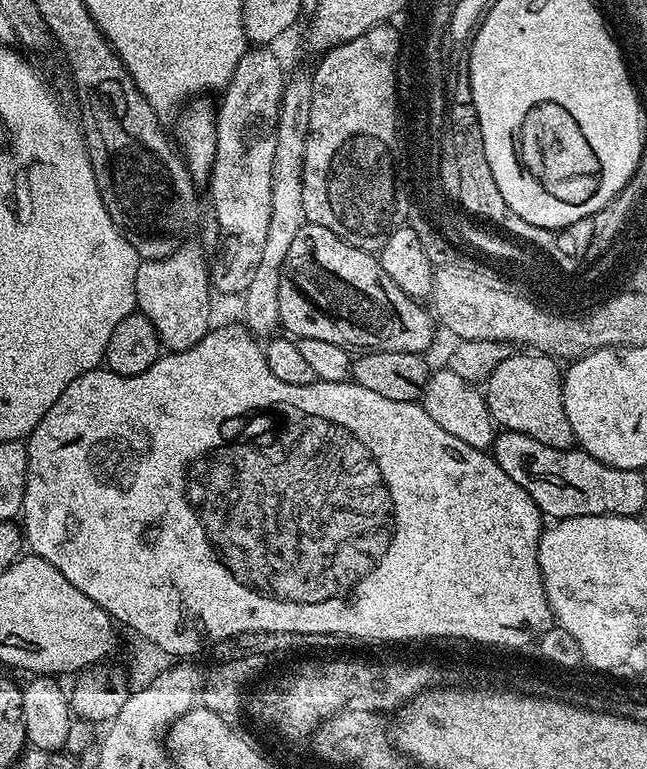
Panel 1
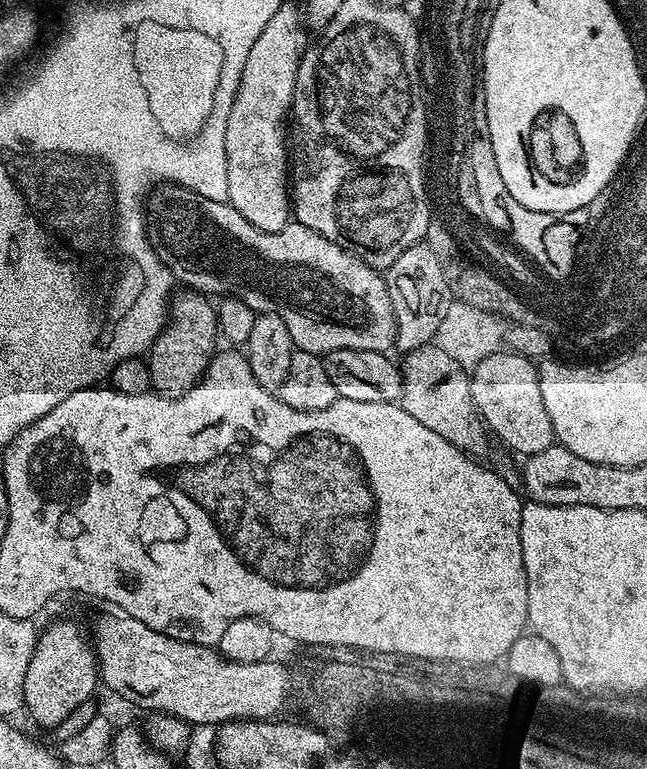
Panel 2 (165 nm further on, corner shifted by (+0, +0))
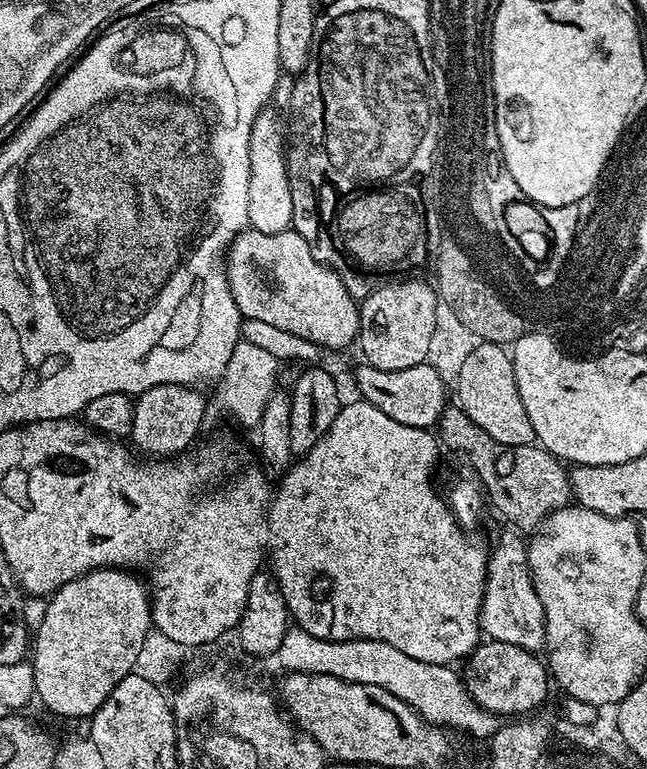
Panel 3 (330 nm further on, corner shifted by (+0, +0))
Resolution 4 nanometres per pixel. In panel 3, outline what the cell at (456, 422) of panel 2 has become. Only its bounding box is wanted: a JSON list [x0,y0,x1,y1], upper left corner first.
[438,406,573,534]

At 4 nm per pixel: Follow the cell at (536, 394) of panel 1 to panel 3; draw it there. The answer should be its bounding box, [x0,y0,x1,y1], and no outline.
[454,343,536,446]

